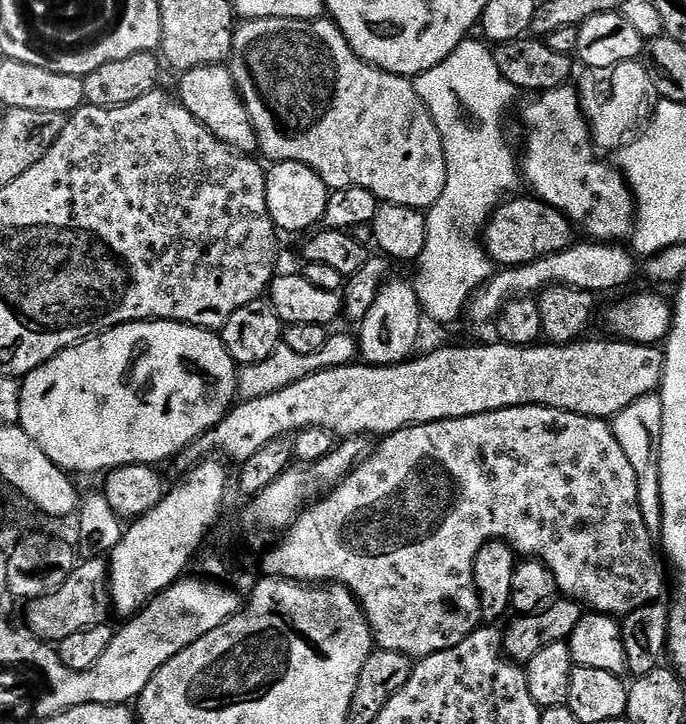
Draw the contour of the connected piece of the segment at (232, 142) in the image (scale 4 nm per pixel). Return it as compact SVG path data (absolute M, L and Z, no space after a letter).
M211 64L183 73L180 79L178 99L202 126L206 126L214 135L235 152L252 154L257 151L256 131L250 122L250 114L244 105L244 97L236 88L231 67L224 64Z

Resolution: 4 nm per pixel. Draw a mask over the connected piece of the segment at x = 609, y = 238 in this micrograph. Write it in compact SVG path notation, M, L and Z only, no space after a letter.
M572 86L558 90L541 92L536 100L524 112L524 128L528 133L524 136L524 152L522 148L522 176L533 188L535 199L543 200L554 210L558 210L565 218L572 221L577 229L585 232L592 242L616 244L633 235L636 226L636 202L632 189L624 178L619 167L599 160L598 149L592 142L591 130L584 116L581 104L581 93Z

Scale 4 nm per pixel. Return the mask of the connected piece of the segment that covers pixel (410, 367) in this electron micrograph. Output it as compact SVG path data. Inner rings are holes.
M619 338L588 339L581 339L574 344L540 342L530 348L493 342L476 344L473 348L440 348L425 356L409 358L402 364L377 366L367 362L353 362L341 368L327 368L274 394L253 400L240 400L205 436L196 441L194 452L200 458L221 452L216 454L229 456L235 462L243 462L258 454L258 450L262 450L266 442L291 437L306 428L324 428L337 438L383 438L391 432L407 428L409 424L470 418L474 414L486 414L527 404L557 408L583 416L611 418L626 410L626 406L630 406L632 402L638 402L638 398L651 396L659 389L660 381L664 378L664 353L659 347L631 344L630 341Z

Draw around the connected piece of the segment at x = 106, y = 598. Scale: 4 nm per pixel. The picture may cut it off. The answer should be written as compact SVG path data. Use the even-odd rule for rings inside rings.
M107 559L84 560L69 573L64 585L49 596L37 598L27 605L27 631L38 640L59 642L78 634L78 630L99 628L110 616L110 564Z

